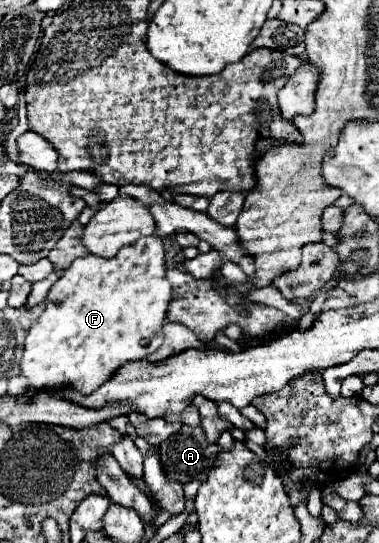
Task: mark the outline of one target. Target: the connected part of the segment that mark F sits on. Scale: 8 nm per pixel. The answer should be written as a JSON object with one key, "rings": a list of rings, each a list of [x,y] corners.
{"rings":[[[158,236],[140,238],[136,244],[122,248],[114,258],[100,258],[88,254],[76,258],[68,270],[56,280],[46,296],[46,308],[30,328],[20,362],[22,376],[28,378],[32,390],[74,388],[80,394],[92,394],[98,390],[124,362],[142,360],[160,348],[164,336],[162,326],[166,322],[168,302],[172,300],[172,286],[166,280],[166,252],[164,242]]]}

